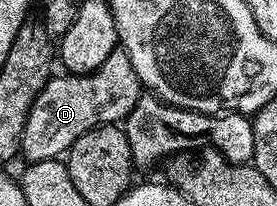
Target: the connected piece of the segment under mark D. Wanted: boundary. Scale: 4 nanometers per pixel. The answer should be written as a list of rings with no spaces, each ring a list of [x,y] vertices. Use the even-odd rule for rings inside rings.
[[[118,47],[103,59],[103,63],[92,73],[80,75],[64,75],[65,77],[50,76],[49,82],[43,87],[43,91],[35,99],[31,107],[31,115],[27,115],[27,127],[23,127],[23,139],[21,140],[22,158],[26,162],[52,161],[68,154],[69,148],[87,131],[98,129],[100,125],[116,125],[124,122],[129,112],[135,107],[135,103],[143,95],[141,80],[135,75],[135,67],[131,67],[131,59],[125,54],[124,49]]]

